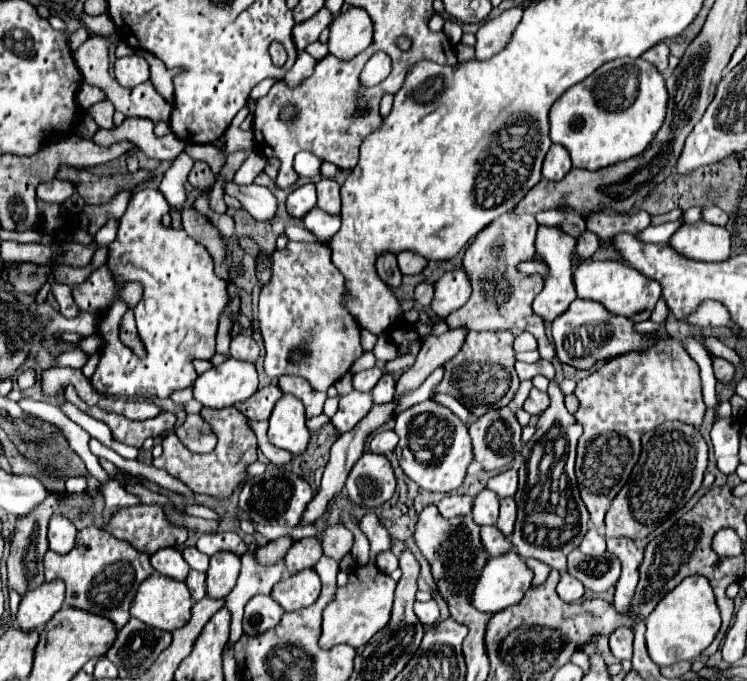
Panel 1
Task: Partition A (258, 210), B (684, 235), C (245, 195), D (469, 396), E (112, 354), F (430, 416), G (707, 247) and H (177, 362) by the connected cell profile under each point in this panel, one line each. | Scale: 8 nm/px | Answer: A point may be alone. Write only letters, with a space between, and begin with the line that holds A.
A C
B G
D
E H
F

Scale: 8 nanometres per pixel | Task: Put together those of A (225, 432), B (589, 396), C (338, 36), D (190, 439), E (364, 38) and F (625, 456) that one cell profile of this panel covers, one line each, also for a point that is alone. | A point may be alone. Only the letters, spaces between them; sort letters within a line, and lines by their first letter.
A
B F
C E
D

